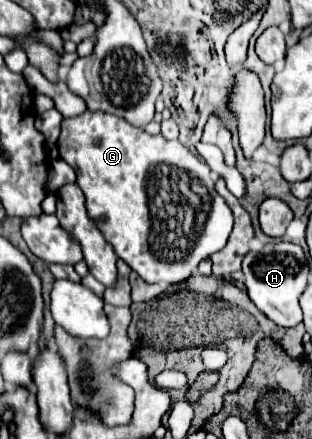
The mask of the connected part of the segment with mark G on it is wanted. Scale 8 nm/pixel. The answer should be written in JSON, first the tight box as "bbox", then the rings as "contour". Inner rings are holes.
{"bbox":[57,111,233,287],"contour":[[[85,111],[77,117],[63,119],[57,145],[61,159],[77,173],[77,185],[87,199],[87,215],[95,221],[105,241],[111,243],[115,255],[139,273],[145,283],[159,283],[167,287],[183,283],[193,275],[203,259],[225,247],[233,229],[231,209],[215,191],[211,169],[177,139],[169,141],[163,135],[149,135],[147,131],[125,123],[125,119],[117,115]],[[173,171],[183,171],[183,195],[173,183]]]}

